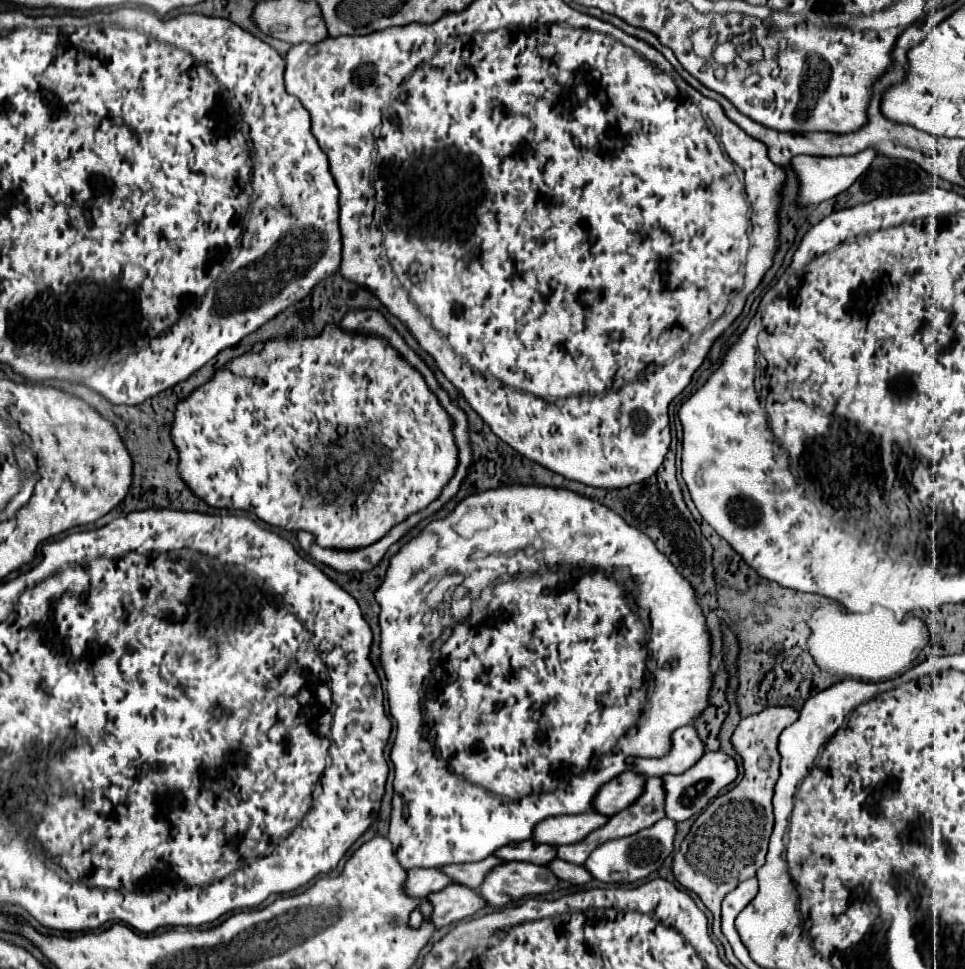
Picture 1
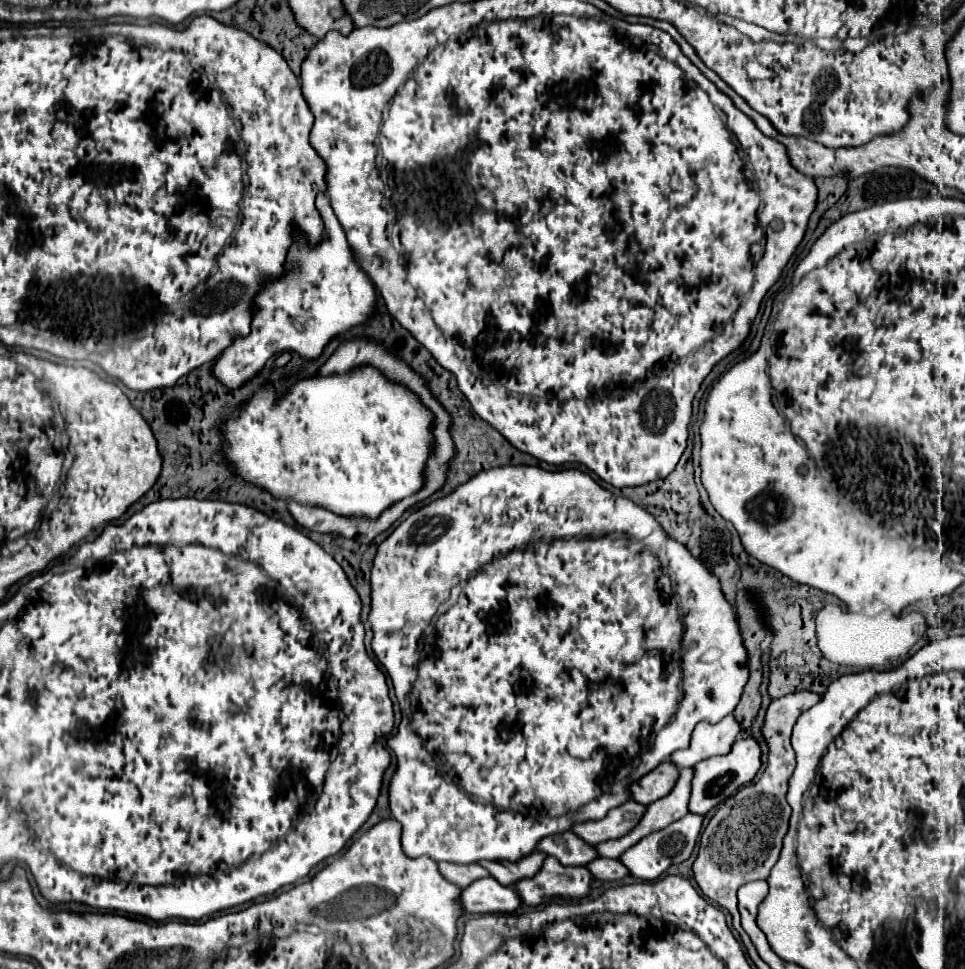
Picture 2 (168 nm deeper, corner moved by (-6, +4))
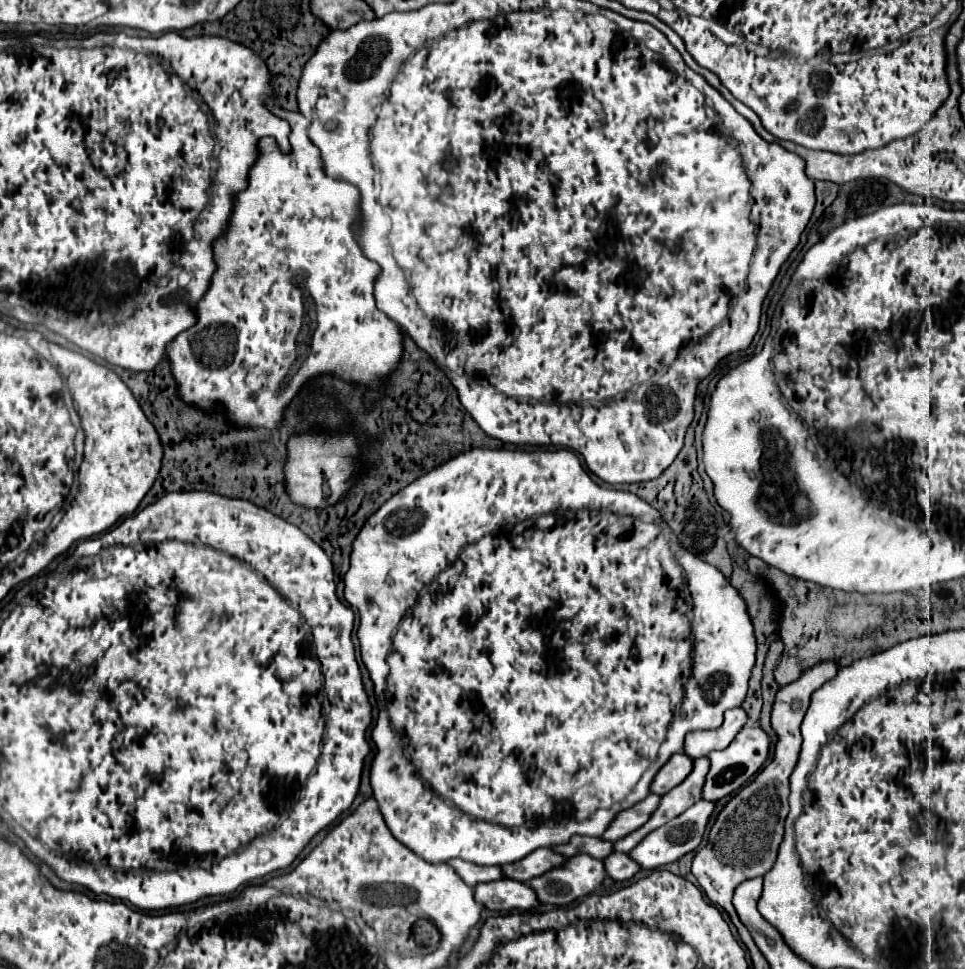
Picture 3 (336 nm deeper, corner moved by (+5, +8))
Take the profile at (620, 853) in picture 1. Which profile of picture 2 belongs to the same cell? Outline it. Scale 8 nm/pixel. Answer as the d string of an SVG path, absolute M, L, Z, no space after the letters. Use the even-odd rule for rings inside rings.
M688 814L682 820L672 822L664 830L658 830L656 834L652 832L646 838L642 838L636 846L632 846L630 850L626 850L620 856L620 860L630 870L632 876L636 876L640 880L656 880L672 864L680 864L680 862L684 862L684 860L690 858L692 850L696 848L696 840L700 836L700 830L702 830L702 822L704 822L704 816L700 816L700 814Z

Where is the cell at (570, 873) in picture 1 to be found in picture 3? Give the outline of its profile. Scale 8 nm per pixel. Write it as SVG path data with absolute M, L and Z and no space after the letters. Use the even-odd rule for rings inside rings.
M609 854L607 858L603 858L605 870L613 880L627 880L631 878L635 872L639 872L639 866L627 856L627 854Z

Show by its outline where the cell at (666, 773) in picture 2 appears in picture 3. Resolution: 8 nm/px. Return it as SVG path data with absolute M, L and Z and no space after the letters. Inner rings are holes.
M673 754L667 764L655 774L653 782L651 782L651 794L665 794L669 792L671 788L675 788L677 784L681 784L687 774L691 772L691 758L685 756L685 754Z

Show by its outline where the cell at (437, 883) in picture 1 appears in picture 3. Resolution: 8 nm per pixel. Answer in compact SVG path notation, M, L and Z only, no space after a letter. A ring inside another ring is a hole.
M453 858L447 864L461 876L461 880L469 882L469 886L475 886L479 882L491 882L491 880L503 878L499 866L477 866L473 862L465 862L461 858Z

